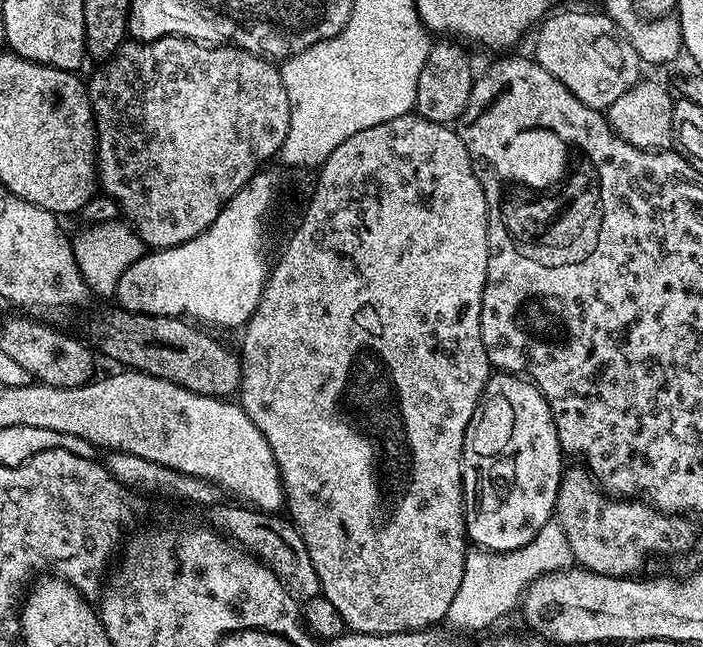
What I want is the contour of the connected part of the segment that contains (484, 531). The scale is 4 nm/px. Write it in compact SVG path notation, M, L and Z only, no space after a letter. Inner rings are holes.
M503 370L489 375L475 421L464 439L464 479L471 491L472 488L476 491L476 520L468 518L464 522L467 539L488 554L519 552L526 547L538 534L538 530L542 530L542 526L553 519L560 478L566 468L560 459L562 453L558 430L554 426L547 398L523 375Z

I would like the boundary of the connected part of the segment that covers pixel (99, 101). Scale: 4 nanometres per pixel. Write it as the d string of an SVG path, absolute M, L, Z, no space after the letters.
M163 36L157 40L149 40L147 42L125 42L120 45L120 49L116 51L116 55L111 57L103 66L92 76L92 81L87 81L86 87L88 90L88 100L92 104L92 121L96 123L96 170L98 173L98 184L102 189L103 195L108 196L115 202L122 213L123 219L129 225L134 226L134 231L141 241L149 249L155 250L158 248L173 248L182 242L186 242L190 238L194 238L198 234L202 234L214 222L214 218L218 218L218 214L226 206L228 199L232 197L246 183L250 177L255 176L261 171L262 166L271 156L275 157L279 153L280 148L284 144L284 139L288 136L288 127L290 126L290 106L288 105L288 91L280 77L280 69L271 59L255 56L246 50L235 46L205 46L198 44L194 40L185 40L182 36Z

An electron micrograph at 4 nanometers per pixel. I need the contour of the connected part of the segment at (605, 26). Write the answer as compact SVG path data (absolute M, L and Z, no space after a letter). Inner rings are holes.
M553 11L550 18L540 21L534 35L536 63L546 70L546 74L558 78L558 82L562 82L562 86L566 86L566 90L570 90L570 94L574 94L574 98L586 106L607 110L618 98L622 98L622 94L626 94L629 85L639 84L642 79L639 54L629 51L623 30L617 28L603 11ZM548 47L552 47L549 52Z

